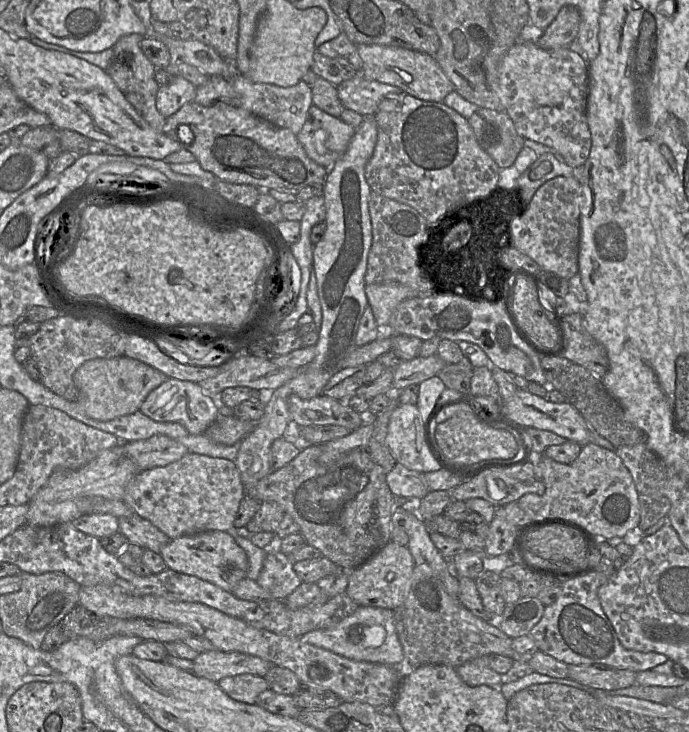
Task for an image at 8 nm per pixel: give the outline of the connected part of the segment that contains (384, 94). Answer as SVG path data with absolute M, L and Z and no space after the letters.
M358 73L354 78L343 81L337 85L338 97L343 106L349 110L357 112L362 116L374 116L377 111L394 111L397 106L393 101L399 101L400 106L406 95L399 87L378 82L374 79L366 78L362 73Z

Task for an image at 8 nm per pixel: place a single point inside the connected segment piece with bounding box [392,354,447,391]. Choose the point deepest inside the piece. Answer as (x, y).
(415, 371)

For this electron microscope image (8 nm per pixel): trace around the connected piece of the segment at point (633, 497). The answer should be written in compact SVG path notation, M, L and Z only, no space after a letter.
M589 442L582 446L571 464L562 464L541 455L534 470L535 479L545 486L544 494L527 493L516 501L531 518L527 523L562 519L580 527L594 540L606 540L614 545L621 542L629 530L638 526L638 493L630 472L614 451Z

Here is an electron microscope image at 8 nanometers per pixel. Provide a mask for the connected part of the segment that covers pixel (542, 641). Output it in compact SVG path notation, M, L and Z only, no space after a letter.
M593 570L586 575L562 581L559 597L545 607L541 619L530 631L530 637L539 651L568 665L603 664L635 673L652 670L668 660L664 654L628 650L620 644L598 597L598 589L612 574Z

